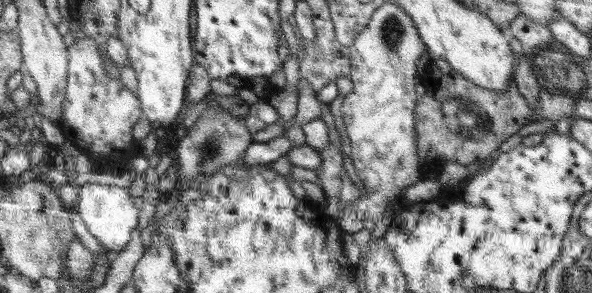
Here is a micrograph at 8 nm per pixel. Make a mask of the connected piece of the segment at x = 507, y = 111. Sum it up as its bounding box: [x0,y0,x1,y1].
[416,60,576,165]

